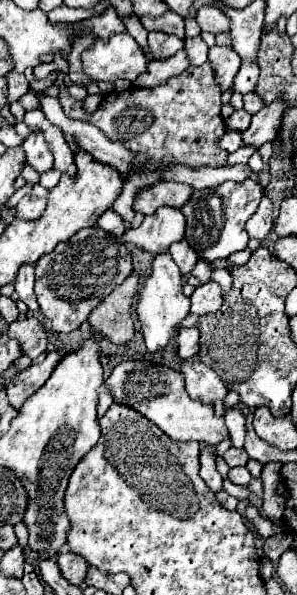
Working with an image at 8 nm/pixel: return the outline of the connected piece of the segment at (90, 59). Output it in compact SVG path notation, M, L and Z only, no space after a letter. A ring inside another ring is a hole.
M123 31L123 33L115 33L109 39L109 43L95 41L95 45L83 53L83 69L95 81L111 81L111 83L117 79L135 81L141 73L147 71L147 57L141 45L127 31Z

